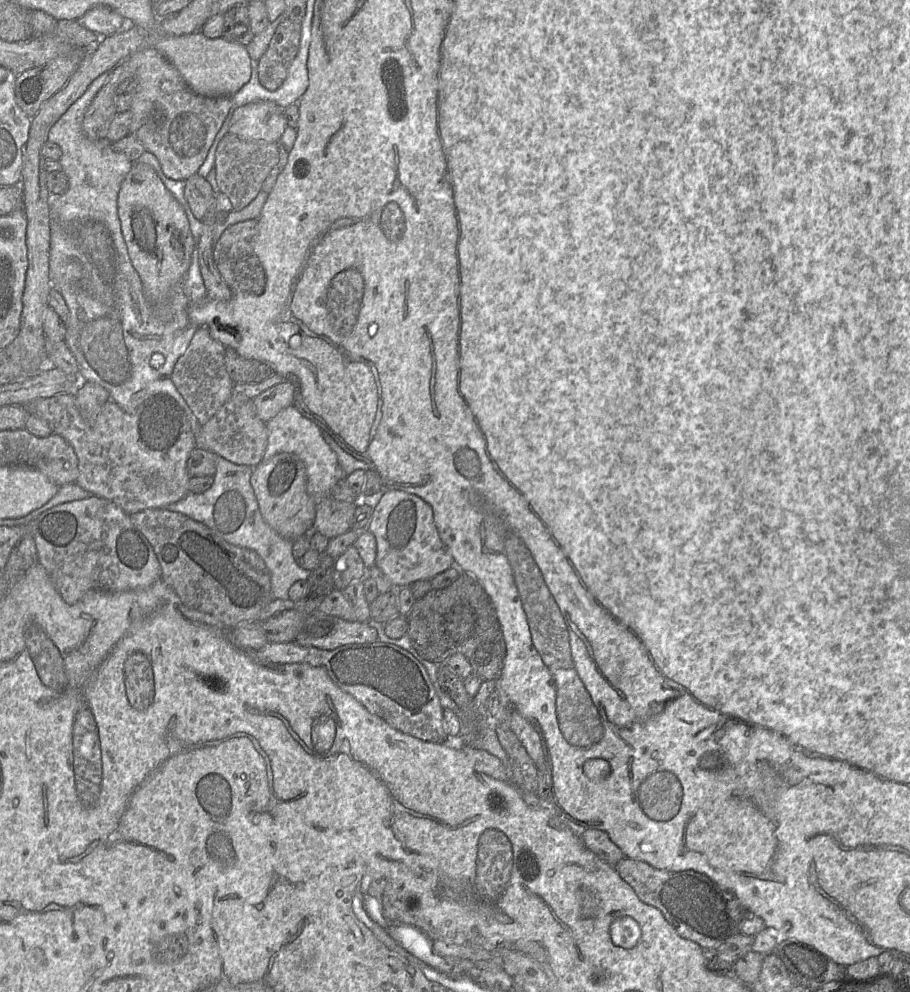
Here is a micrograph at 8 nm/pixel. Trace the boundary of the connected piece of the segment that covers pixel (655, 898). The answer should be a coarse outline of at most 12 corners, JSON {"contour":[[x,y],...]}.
{"contour":[[614,868],[679,936],[715,953],[745,909],[695,871]]}

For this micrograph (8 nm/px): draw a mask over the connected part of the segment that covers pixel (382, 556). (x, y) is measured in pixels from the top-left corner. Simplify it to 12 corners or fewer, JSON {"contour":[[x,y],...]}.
{"contour":[[384,493],[367,529],[396,588],[454,566],[431,505]]}

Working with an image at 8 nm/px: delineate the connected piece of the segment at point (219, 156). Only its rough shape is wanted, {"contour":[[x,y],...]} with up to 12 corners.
{"contour":[[227,133],[217,184],[236,210],[249,205],[279,161],[279,144]]}

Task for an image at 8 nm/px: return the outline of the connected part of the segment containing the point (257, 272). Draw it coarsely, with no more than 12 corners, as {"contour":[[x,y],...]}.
{"contour":[[258,219],[229,226],[214,244],[215,266],[233,292],[262,294],[254,251]]}

